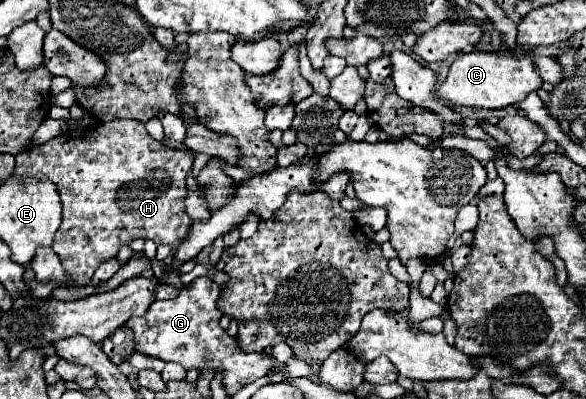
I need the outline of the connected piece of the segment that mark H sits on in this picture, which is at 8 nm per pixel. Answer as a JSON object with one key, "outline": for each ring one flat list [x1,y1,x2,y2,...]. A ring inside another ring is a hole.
{"outline":[[112,119,98,123,88,135,64,133,50,139,44,145,32,145,28,151,16,155,16,175,26,177,48,177,62,197,64,217,60,231,56,233,52,249,62,259,64,269,72,275,76,285,88,285,94,271,106,261,118,255,122,245,130,245,134,239,152,239,156,245,178,247,190,233,192,219,184,211,186,175,192,167,194,157,180,149,166,149,154,141,144,123,136,119]]}

